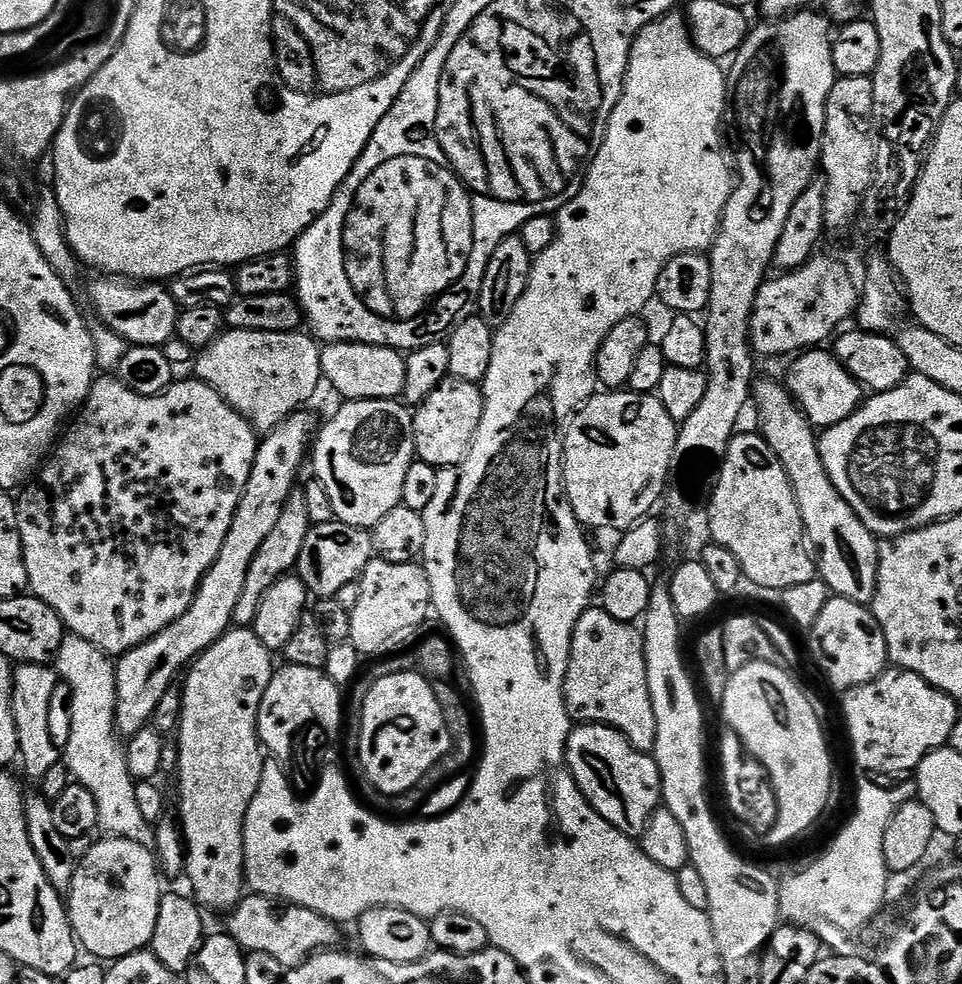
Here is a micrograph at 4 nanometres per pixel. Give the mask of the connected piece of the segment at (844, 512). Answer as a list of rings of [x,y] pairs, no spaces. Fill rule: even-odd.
[[[762,380],[754,388],[756,420],[760,423],[758,432],[770,450],[778,454],[786,470],[786,478],[790,478],[798,510],[802,514],[806,543],[815,559],[819,579],[826,582],[829,593],[865,606],[871,605],[878,582],[880,545],[877,537],[860,521],[858,514],[854,514],[850,502],[838,494],[838,486],[834,486],[830,474],[826,474],[817,429],[796,405],[792,393],[783,383]]]

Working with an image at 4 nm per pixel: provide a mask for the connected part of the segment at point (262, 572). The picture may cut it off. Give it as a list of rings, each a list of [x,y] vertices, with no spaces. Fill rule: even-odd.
[[[292,491],[290,498],[286,498],[286,506],[282,506],[282,514],[278,518],[278,523],[274,525],[274,530],[267,536],[266,542],[258,546],[258,554],[254,554],[250,570],[246,570],[246,586],[242,586],[238,606],[234,606],[234,621],[237,625],[255,625],[258,606],[262,606],[262,598],[266,598],[266,590],[270,590],[274,582],[278,582],[295,569],[302,554],[302,542],[306,542],[306,534],[312,526],[310,514],[306,511],[303,491]]]

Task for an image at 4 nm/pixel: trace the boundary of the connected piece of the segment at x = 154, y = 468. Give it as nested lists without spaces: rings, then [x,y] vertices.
[[[104,374],[93,380],[92,389],[84,399],[78,415],[67,425],[68,433],[66,428],[39,469],[38,475],[19,493],[21,496],[16,500],[16,521],[31,595],[45,600],[59,614],[65,629],[71,635],[86,638],[113,658],[119,658],[131,648],[144,644],[152,636],[158,635],[163,628],[169,628],[174,621],[182,618],[186,610],[190,610],[202,578],[218,558],[222,542],[226,542],[230,522],[234,522],[234,510],[238,506],[240,495],[246,490],[246,482],[254,466],[258,433],[252,423],[241,412],[231,408],[212,385],[205,384],[199,378],[191,379],[177,379],[165,392],[160,392],[157,396],[138,394],[112,374]]]

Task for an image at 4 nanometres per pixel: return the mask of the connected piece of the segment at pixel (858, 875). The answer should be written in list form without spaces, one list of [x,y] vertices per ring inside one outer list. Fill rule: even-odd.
[[[908,778],[897,788],[883,788],[880,784],[864,784],[856,792],[856,813],[852,821],[841,830],[832,845],[809,868],[796,872],[788,881],[780,884],[780,918],[789,924],[811,928],[821,945],[828,950],[844,950],[848,943],[879,914],[888,896],[890,873],[882,854],[882,838],[886,838],[886,826],[890,818],[908,800],[916,796],[916,781]]]

